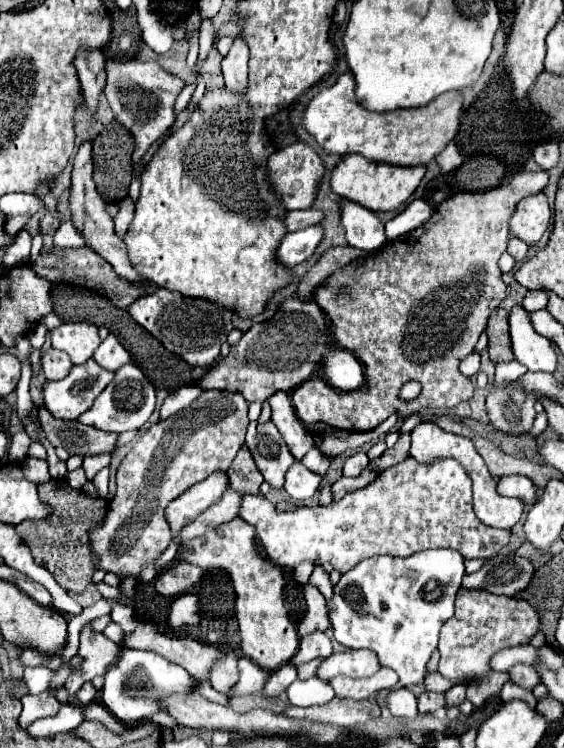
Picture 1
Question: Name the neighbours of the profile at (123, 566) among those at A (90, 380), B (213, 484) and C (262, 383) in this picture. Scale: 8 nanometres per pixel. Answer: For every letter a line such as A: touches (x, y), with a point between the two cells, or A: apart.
A: apart
B: touches (185, 491)
C: touches (230, 392)

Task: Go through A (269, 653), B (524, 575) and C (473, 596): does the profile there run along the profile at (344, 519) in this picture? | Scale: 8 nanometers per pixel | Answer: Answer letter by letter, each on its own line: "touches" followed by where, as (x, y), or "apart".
A: touches (250, 524)
B: touches (494, 555)
C: apart

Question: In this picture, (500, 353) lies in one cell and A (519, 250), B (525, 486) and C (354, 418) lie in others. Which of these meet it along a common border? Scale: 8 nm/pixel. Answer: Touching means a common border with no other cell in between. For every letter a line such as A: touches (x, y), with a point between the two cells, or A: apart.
A: apart
B: apart
C: touches (489, 316)

